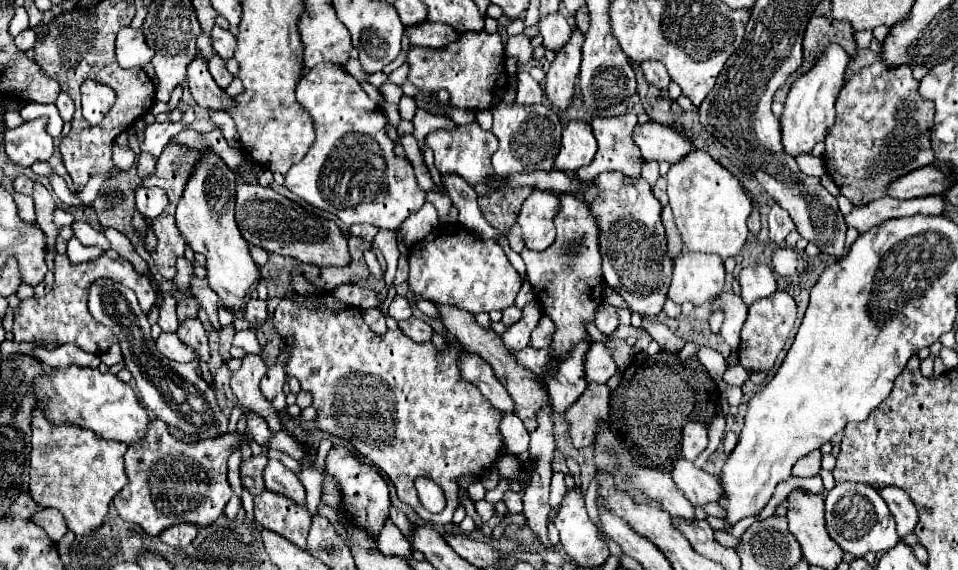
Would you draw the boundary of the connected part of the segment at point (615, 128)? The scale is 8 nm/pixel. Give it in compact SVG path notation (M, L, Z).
M627 113L625 117L595 117L591 121L593 127L593 135L599 143L597 155L593 157L593 161L587 167L581 167L579 171L575 171L575 179L579 179L581 183L591 183L595 181L603 171L621 171L625 177L633 177L639 179L641 177L641 151L637 149L635 141L633 141L633 127L637 125L637 115L635 113Z

